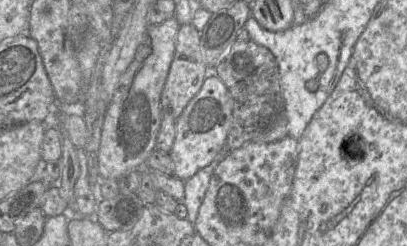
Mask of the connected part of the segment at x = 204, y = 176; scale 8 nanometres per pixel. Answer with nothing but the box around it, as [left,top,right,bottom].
[181,150,227,224]

